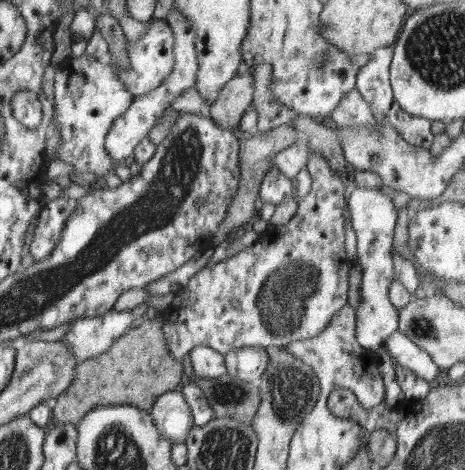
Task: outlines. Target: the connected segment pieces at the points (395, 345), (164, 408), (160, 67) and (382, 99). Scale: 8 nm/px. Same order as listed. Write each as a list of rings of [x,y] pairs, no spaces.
[[[399,330],[392,334],[391,338],[388,338],[385,347],[392,357],[396,359],[397,368],[398,366],[408,368],[414,376],[426,380],[428,384],[441,377],[442,372],[432,361],[432,357],[428,352],[414,344]]]
[[[180,390],[168,391],[155,400],[151,416],[164,437],[174,444],[182,444],[194,426],[192,411]]]
[[[152,18],[150,27],[146,28],[143,36],[140,36],[136,42],[126,40],[126,52],[128,52],[128,69],[118,68],[114,62],[111,62],[119,72],[120,80],[127,85],[127,88],[134,94],[134,97],[143,95],[156,90],[164,79],[173,69],[175,58],[173,53],[174,36],[166,20]]]
[[[386,46],[371,52],[371,62],[368,62],[367,66],[360,70],[356,89],[360,91],[362,98],[369,104],[378,123],[392,125],[408,144],[420,149],[429,149],[434,139],[434,134],[432,134],[430,128],[433,121],[424,117],[412,116],[395,99],[390,79],[390,66],[393,55],[394,48],[392,46]]]

